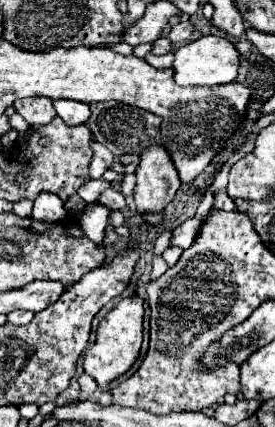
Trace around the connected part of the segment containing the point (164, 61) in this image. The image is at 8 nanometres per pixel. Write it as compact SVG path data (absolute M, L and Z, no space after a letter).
M146 54L144 60L154 66L154 68L170 68L172 66L172 60L174 60L174 54L166 54L166 56L156 56L156 54Z

